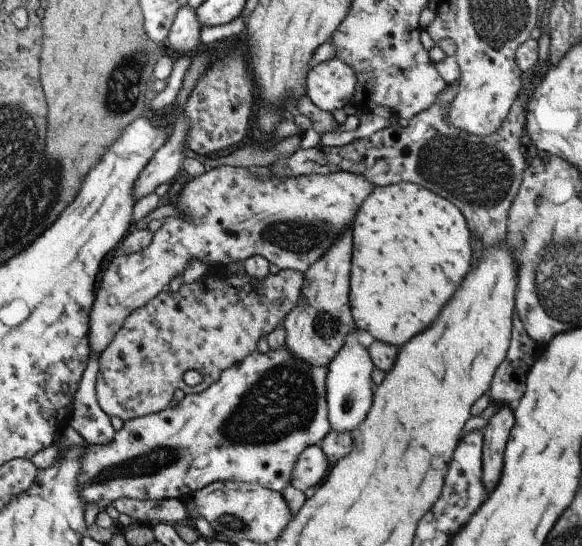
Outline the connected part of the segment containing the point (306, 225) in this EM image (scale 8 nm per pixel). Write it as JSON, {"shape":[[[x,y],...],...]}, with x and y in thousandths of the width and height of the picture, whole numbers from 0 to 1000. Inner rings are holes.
{"shape":[[[375,304],[326,328],[309,348],[306,368],[299,374],[308,394],[292,394],[275,403],[275,418],[263,427],[247,458],[199,469],[179,495],[153,571],[153,648],[175,647],[213,582],[277,533],[287,531],[290,516],[314,502],[326,476],[342,476],[357,489],[364,484],[388,487],[395,480],[418,480],[431,469],[447,467],[479,493],[519,500],[552,471],[591,419],[603,421],[603,403],[612,385],[641,344],[624,324],[593,313],[481,328],[464,324],[454,304]]]}

